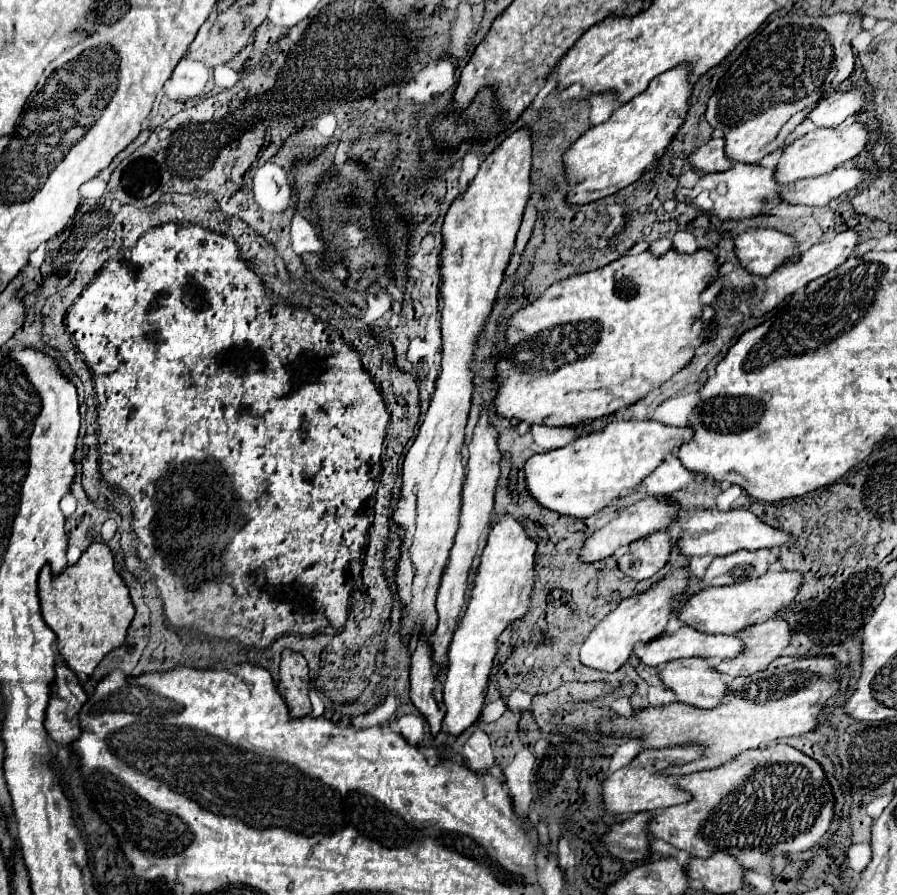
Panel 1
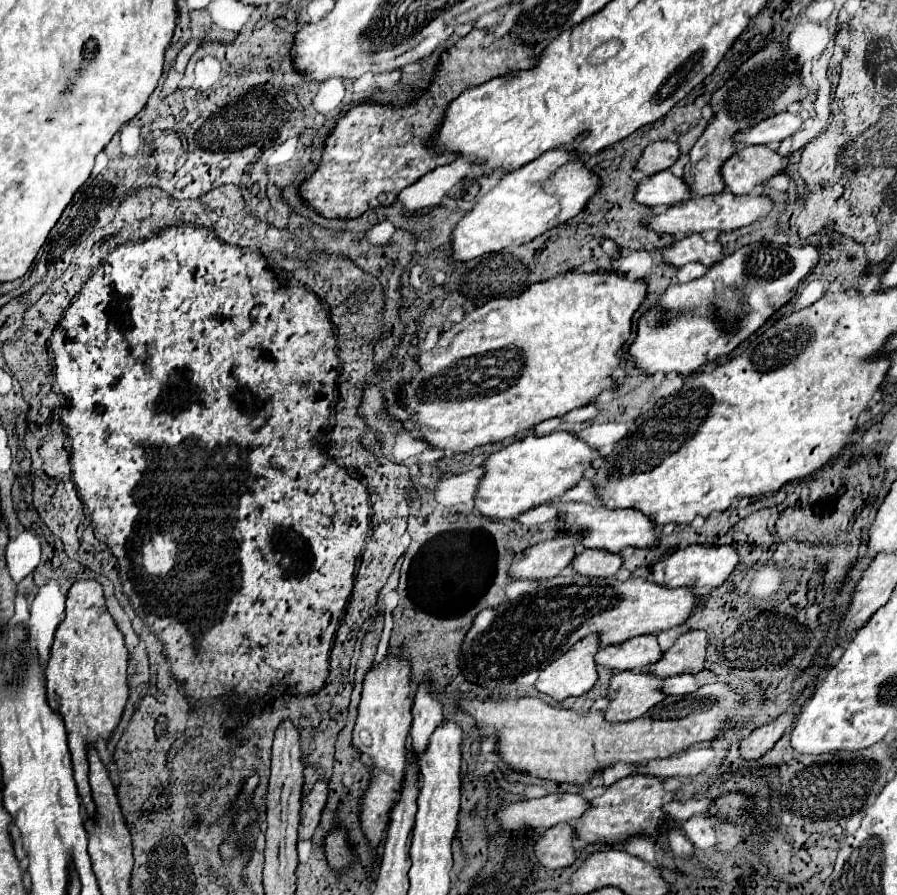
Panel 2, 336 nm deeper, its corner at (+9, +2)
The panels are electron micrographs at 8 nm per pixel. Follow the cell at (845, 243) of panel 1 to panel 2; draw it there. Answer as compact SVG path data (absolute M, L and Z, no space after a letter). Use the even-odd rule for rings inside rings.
M759 241L741 247L739 251L727 255L717 267L711 267L703 277L671 285L655 307L645 311L637 325L637 339L629 347L631 357L637 367L645 373L683 373L689 375L697 371L705 361L715 361L721 355L731 353L743 339L755 333L779 307L783 307L799 287L801 279L819 263L819 247L801 245L793 247L777 241Z

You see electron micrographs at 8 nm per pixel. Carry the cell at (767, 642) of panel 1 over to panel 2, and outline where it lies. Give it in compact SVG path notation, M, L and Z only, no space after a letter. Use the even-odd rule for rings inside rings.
M691 629L683 633L671 649L649 669L659 677L673 677L683 673L699 673L705 667L709 635L703 629Z

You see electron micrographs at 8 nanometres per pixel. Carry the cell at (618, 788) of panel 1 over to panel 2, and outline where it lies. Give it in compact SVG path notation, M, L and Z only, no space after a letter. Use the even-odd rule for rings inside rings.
M579 793L545 795L541 799L507 803L497 811L497 821L505 829L519 827L553 827L563 821L579 819L587 809L591 809L589 799Z

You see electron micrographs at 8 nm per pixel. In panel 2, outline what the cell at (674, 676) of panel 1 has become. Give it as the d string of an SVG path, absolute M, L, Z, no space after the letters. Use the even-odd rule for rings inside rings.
M619 671L611 677L611 687L609 687L609 707L605 709L605 719L607 721L631 721L641 715L645 715L653 705L661 703L665 699L665 693L661 691L663 679L647 673L647 671Z

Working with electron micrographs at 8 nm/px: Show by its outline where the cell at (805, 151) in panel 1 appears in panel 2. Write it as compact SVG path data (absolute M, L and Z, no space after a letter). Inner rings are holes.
M767 145L741 147L721 169L725 185L733 195L749 195L777 173L785 171L787 157Z

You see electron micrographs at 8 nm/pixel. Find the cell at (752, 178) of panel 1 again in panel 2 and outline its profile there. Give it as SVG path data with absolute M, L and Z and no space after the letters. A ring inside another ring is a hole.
M669 169L651 175L647 181L637 185L635 201L647 207L673 207L691 197L689 185L683 177L675 177Z

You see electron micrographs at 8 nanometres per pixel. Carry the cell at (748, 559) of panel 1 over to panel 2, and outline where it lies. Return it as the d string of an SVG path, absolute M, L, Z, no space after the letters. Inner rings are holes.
M689 545L685 549L677 549L671 557L667 557L661 563L653 565L653 579L657 585L663 587L707 587L715 589L723 585L739 565L739 553L737 547L733 545L713 545L713 547L703 547L703 545Z

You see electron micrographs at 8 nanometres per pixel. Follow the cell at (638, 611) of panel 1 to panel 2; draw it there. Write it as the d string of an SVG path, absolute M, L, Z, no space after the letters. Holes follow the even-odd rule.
M599 635L579 639L565 655L547 665L535 683L541 693L563 701L569 695L583 695L597 683L595 655L601 649Z

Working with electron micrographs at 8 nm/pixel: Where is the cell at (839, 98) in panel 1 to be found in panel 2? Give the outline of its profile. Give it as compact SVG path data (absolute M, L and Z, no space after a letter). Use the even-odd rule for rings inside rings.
M779 113L771 119L765 119L763 123L757 123L755 127L747 129L745 133L737 135L739 145L769 145L769 143L781 143L783 139L795 135L803 129L803 119L799 113Z

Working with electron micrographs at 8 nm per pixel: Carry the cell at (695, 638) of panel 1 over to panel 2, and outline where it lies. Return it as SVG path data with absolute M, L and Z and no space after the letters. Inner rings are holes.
M655 635L635 637L619 645L607 645L597 653L597 663L625 671L625 669L645 669L655 665L663 657L663 651Z

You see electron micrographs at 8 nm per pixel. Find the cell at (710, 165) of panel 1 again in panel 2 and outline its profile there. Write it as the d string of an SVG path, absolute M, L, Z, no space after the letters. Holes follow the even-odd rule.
M657 141L657 143L651 143L643 151L637 169L641 169L645 175L655 175L659 171L671 169L671 165L675 165L677 159L679 159L679 145L677 143Z

